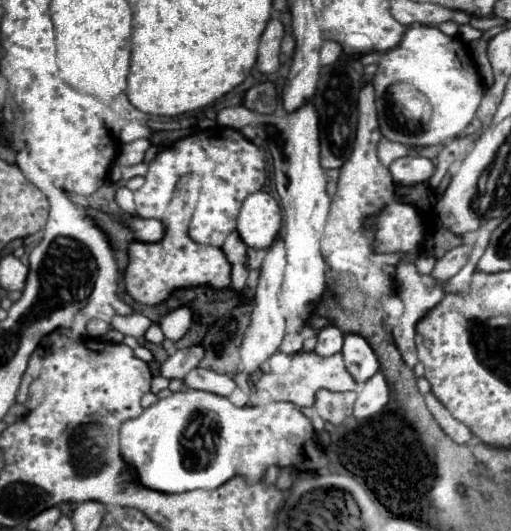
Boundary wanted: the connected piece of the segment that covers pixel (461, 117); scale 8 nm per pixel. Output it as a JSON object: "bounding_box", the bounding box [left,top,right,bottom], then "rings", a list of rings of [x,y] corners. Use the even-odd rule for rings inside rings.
{"bounding_box":[372,25,486,145],"rings":[[[410,25],[400,45],[382,53],[372,83],[376,89],[378,121],[380,121],[382,135],[390,141],[398,141],[404,145],[444,145],[454,137],[458,137],[474,119],[486,89],[466,49],[466,43],[458,37],[444,35],[436,27],[424,27],[424,25]],[[392,83],[408,83],[426,95],[426,99],[432,105],[432,119],[426,131],[416,135],[404,135],[402,131],[396,131],[388,123],[392,117],[386,117],[386,91]]]}

